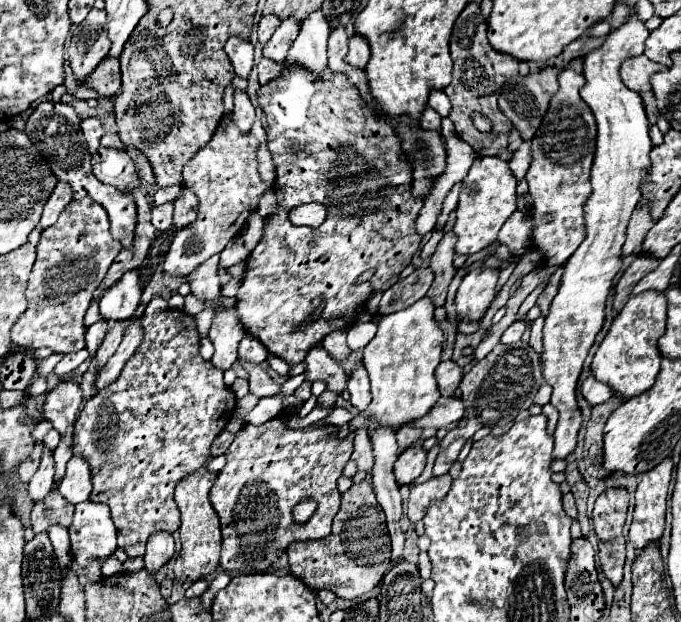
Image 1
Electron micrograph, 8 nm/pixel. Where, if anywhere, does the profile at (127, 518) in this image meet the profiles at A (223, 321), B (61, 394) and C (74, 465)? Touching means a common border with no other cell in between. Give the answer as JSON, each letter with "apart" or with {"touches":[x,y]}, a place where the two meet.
{"A":{"touches":[216,366]},"B":{"touches":[74,423]},"C":{"touches":[89,470]}}

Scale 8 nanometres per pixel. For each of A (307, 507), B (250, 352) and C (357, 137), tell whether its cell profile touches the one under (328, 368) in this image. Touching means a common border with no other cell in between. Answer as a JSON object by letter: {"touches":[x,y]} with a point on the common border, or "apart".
{"A":"apart","B":"apart","C":{"touches":[308,350]}}

